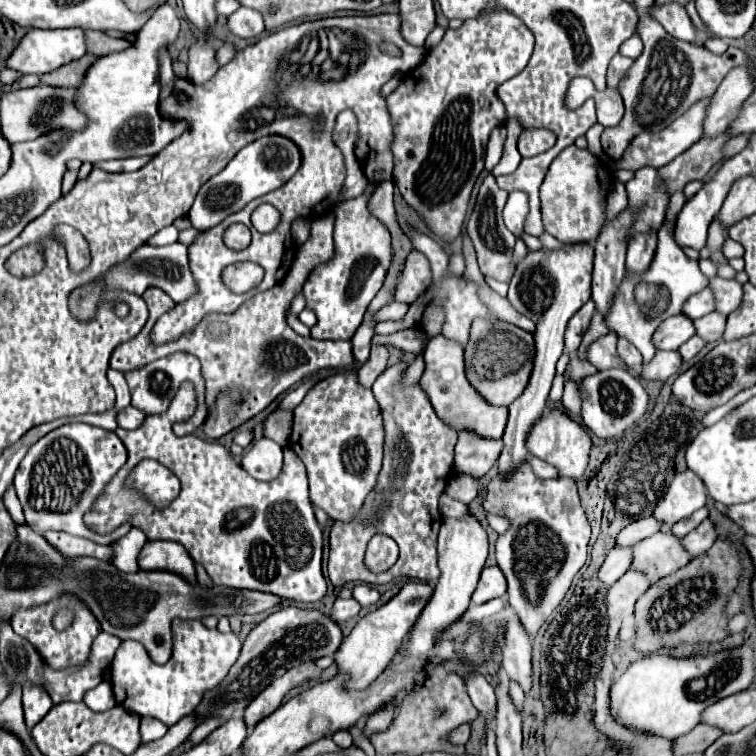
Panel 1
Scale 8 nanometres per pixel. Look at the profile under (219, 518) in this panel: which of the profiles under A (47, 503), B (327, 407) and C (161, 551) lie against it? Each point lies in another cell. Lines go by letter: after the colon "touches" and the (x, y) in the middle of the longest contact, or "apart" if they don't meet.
A: touches (104, 490)
B: touches (305, 472)
C: touches (178, 543)

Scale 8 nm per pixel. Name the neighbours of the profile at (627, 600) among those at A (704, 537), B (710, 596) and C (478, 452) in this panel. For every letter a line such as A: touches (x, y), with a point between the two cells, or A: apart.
A: apart
B: touches (639, 597)
C: apart

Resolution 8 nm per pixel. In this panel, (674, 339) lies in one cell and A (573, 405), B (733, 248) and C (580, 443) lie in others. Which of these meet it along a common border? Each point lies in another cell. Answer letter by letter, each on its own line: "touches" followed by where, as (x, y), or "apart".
A: apart
B: apart
C: apart

